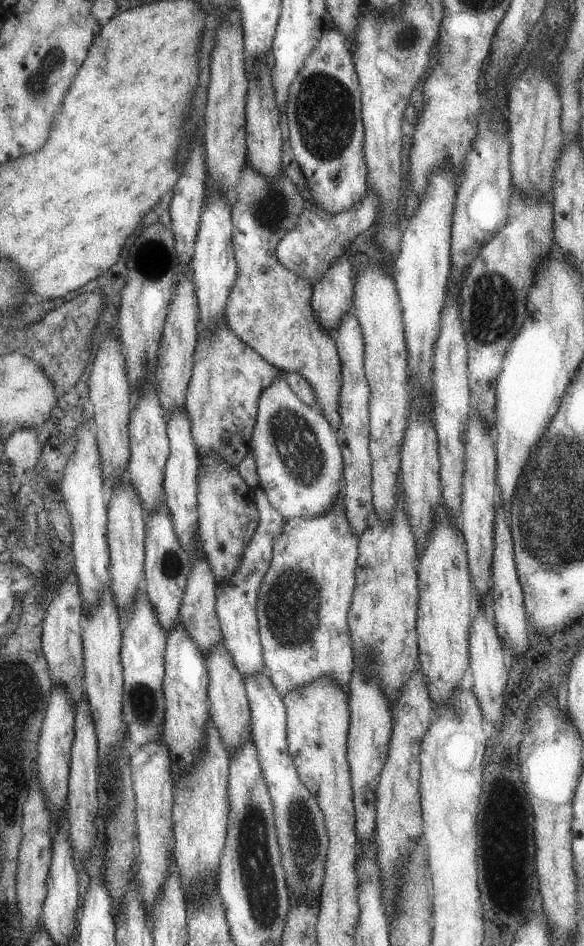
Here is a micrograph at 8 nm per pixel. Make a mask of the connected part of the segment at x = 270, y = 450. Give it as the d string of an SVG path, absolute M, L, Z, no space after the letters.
M283 372L277 373L271 384L259 393L256 405L256 421L248 448L255 461L259 488L285 520L324 515L334 506L343 484L336 432L315 406L303 404L295 396Z

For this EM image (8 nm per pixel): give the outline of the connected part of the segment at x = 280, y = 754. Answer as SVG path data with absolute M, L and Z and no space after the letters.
M265 670L245 677L245 694L250 710L250 741L256 748L256 759L260 774L267 787L273 807L276 839L280 850L280 863L284 872L287 892L298 897L309 907L317 904L322 878L324 860L328 849L328 834L324 816L315 797L305 788L298 777L286 741L286 710L281 696Z

